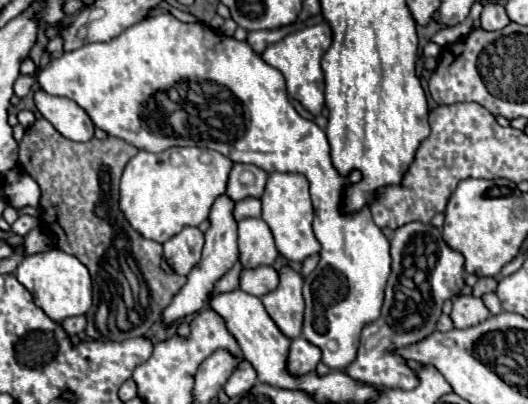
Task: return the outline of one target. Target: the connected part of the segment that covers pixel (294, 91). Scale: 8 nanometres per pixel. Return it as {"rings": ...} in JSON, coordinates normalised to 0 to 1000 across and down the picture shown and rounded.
{"rings":[[[606,54],[595,64],[580,64],[572,74],[549,79],[530,104],[511,109],[492,139],[504,158],[534,178],[534,188],[542,193],[545,233],[553,243],[561,243],[580,272],[610,272],[614,267],[614,183],[606,168],[606,149],[610,149],[610,134],[625,119],[625,109],[629,109],[629,69],[625,59]]]}

